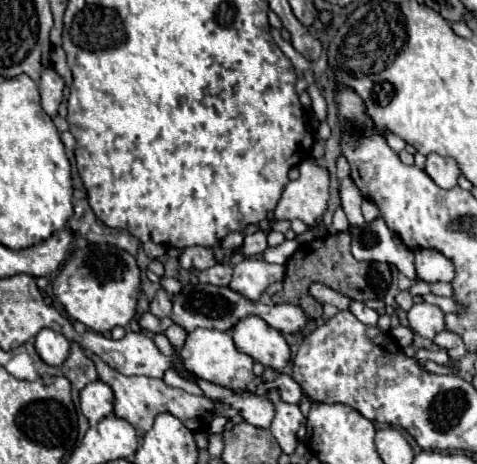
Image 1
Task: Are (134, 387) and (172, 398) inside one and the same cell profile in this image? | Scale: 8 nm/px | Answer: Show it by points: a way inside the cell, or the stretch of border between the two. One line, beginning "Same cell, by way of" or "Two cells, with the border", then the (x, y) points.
Same cell, by way of (142, 390)

